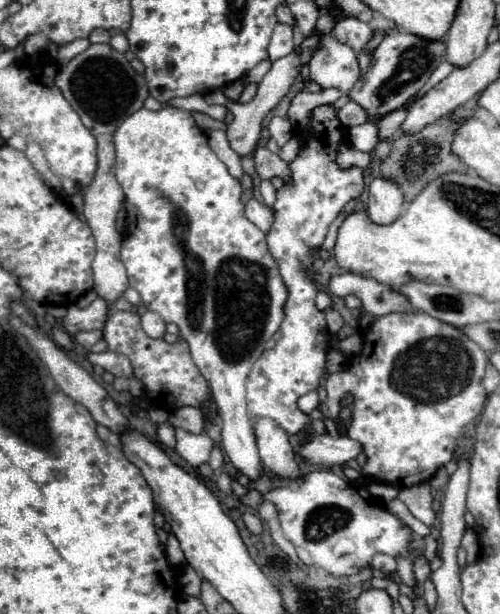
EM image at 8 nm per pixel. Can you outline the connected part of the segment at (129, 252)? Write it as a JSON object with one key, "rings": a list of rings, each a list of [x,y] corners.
{"rings":[[[166,105],[160,111],[148,111],[148,109],[142,107],[140,111],[132,113],[128,119],[124,119],[124,123],[116,129],[114,147],[116,147],[116,179],[122,185],[124,195],[126,195],[126,209],[130,213],[128,219],[134,219],[132,225],[128,227],[128,233],[126,233],[124,241],[122,241],[122,253],[120,253],[120,259],[126,265],[126,271],[128,271],[130,287],[140,293],[142,303],[146,305],[146,309],[160,313],[166,323],[176,323],[180,327],[180,337],[188,343],[192,361],[196,363],[196,367],[200,369],[200,373],[208,381],[208,385],[212,389],[212,397],[214,397],[214,401],[218,405],[218,413],[220,413],[220,419],[222,419],[222,449],[224,449],[224,453],[230,457],[232,465],[240,473],[244,473],[248,479],[258,479],[260,471],[262,471],[262,463],[260,463],[256,441],[254,441],[252,419],[250,419],[250,413],[248,413],[248,407],[246,407],[246,379],[248,379],[248,373],[250,373],[254,361],[262,355],[264,343],[280,329],[280,325],[284,321],[284,305],[286,305],[286,299],[288,299],[288,289],[286,289],[286,285],[284,285],[284,281],[280,277],[280,269],[276,267],[276,259],[272,259],[272,253],[268,251],[266,235],[246,219],[244,205],[240,201],[242,185],[234,177],[230,177],[230,173],[226,171],[226,165],[210,149],[208,137],[196,127],[190,111],[172,107],[172,105]]]}

